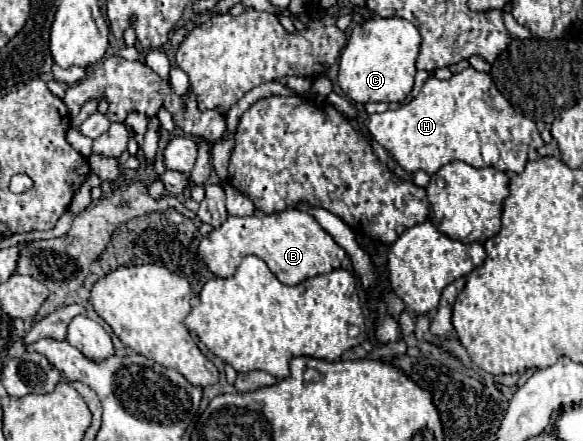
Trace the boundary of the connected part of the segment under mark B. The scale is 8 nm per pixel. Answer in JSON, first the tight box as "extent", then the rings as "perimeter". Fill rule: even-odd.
{"extent":[200,209,346,285],"perimeter":[[[284,209],[276,215],[250,215],[228,219],[200,241],[200,257],[216,277],[232,277],[246,255],[260,257],[284,285],[298,285],[308,277],[338,269],[346,251],[328,235],[308,211]]]}

